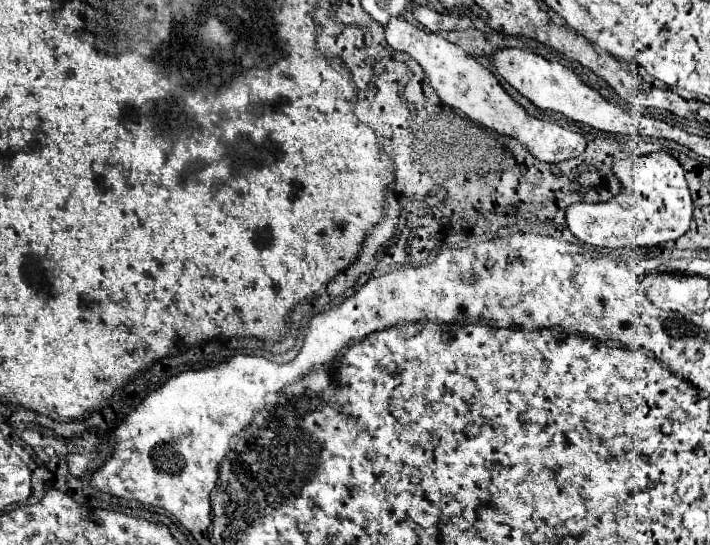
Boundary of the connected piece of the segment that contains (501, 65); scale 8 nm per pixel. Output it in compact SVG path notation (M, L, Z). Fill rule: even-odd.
M524 49L496 51L494 67L500 77L504 77L520 95L530 99L540 109L562 113L564 117L568 117L572 121L586 123L586 125L606 131L606 133L630 135L630 117L620 107L614 107L612 103L608 103L598 91L584 85L572 69L568 69L560 63L546 61L544 57L528 53Z

